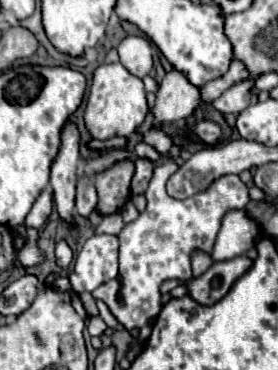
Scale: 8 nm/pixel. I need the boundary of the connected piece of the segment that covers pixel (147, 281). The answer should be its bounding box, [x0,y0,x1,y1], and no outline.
[92,142,250,330]

